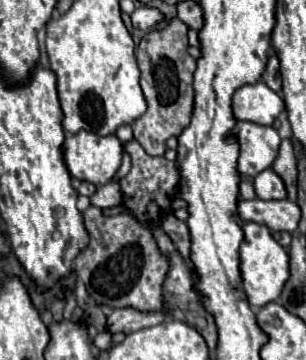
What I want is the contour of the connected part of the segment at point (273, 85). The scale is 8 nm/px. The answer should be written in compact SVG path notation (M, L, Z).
M274 55L274 57L268 59L268 65L266 65L264 75L262 75L264 83L266 83L272 91L276 91L276 93L280 93L280 89L282 89L282 79L280 79L278 67L280 67L280 65L278 65L278 59L276 59L276 55Z

